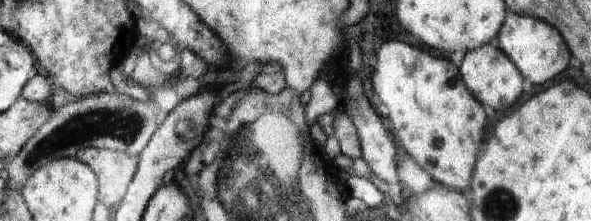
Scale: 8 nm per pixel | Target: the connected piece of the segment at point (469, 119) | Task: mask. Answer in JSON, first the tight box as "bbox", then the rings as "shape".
{"bbox":[372,42,486,193],"shape":[[[386,42],[376,54],[372,88],[388,110],[400,146],[443,187],[469,193],[472,170],[482,146],[486,114],[464,86],[458,68],[404,42]]]}

